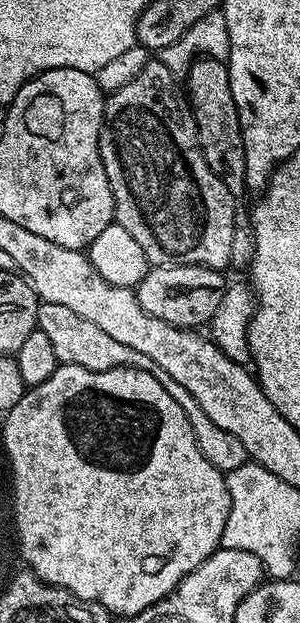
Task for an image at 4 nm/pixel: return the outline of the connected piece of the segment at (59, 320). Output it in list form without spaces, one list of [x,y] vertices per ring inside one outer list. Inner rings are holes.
[[[41,303],[36,315],[36,327],[42,334],[46,334],[46,338],[50,338],[50,342],[54,346],[54,354],[60,364],[82,366],[86,370],[95,372],[105,372],[111,368],[137,368],[150,373],[166,390],[166,394],[170,394],[170,398],[174,398],[178,402],[178,406],[182,406],[182,410],[194,430],[198,450],[202,450],[206,462],[210,462],[220,472],[227,473],[237,470],[238,466],[242,466],[248,460],[248,452],[242,446],[242,442],[238,442],[238,438],[234,438],[234,434],[222,430],[222,426],[210,422],[210,418],[206,418],[206,414],[198,406],[198,402],[194,402],[194,398],[190,398],[190,394],[186,394],[186,390],[182,390],[182,386],[178,386],[178,382],[174,382],[174,378],[170,378],[170,374],[166,374],[166,370],[162,370],[154,362],[150,362],[150,358],[146,358],[146,354],[138,354],[138,350],[130,350],[130,346],[125,346],[123,342],[110,338],[110,334],[106,334],[106,330],[94,326],[94,322],[82,318],[82,314],[74,314],[74,310],[69,310],[67,306]]]

